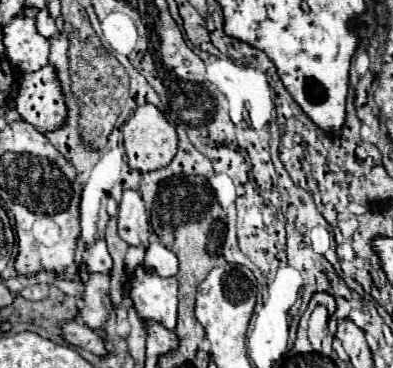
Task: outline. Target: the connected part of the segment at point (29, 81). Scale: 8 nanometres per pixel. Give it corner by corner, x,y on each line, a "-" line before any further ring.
44,65
40,71
24,75
16,93
16,111
34,125
42,135
66,125
68,109
62,95
62,85
54,65

